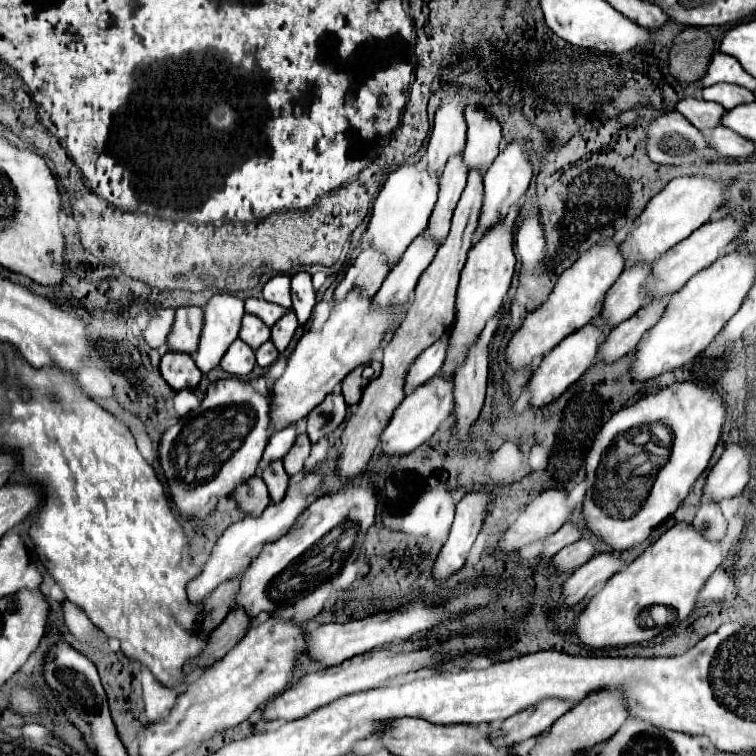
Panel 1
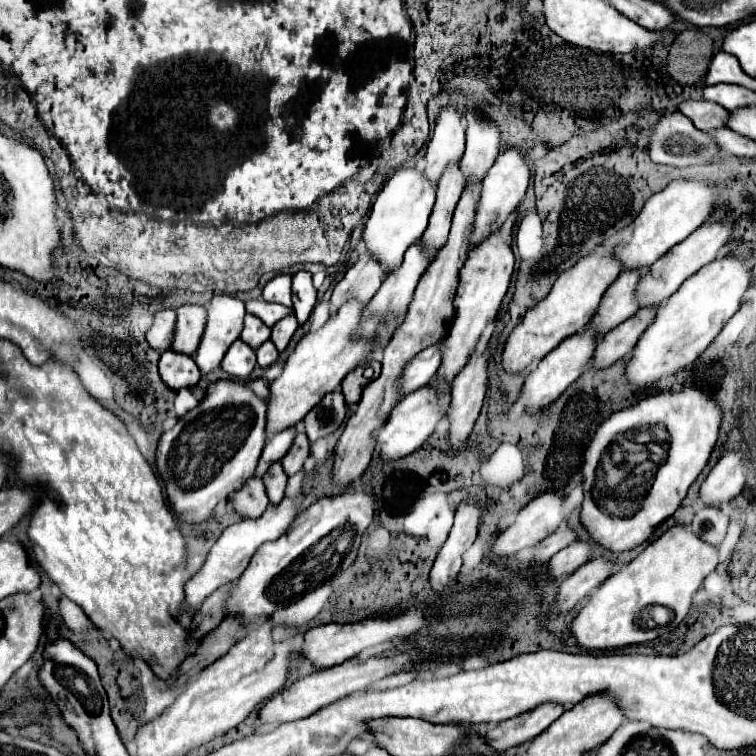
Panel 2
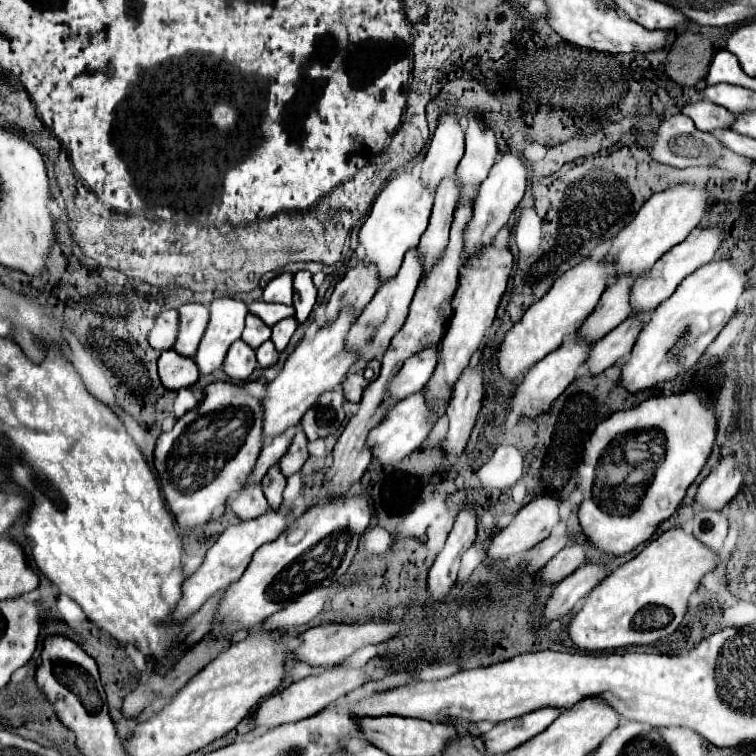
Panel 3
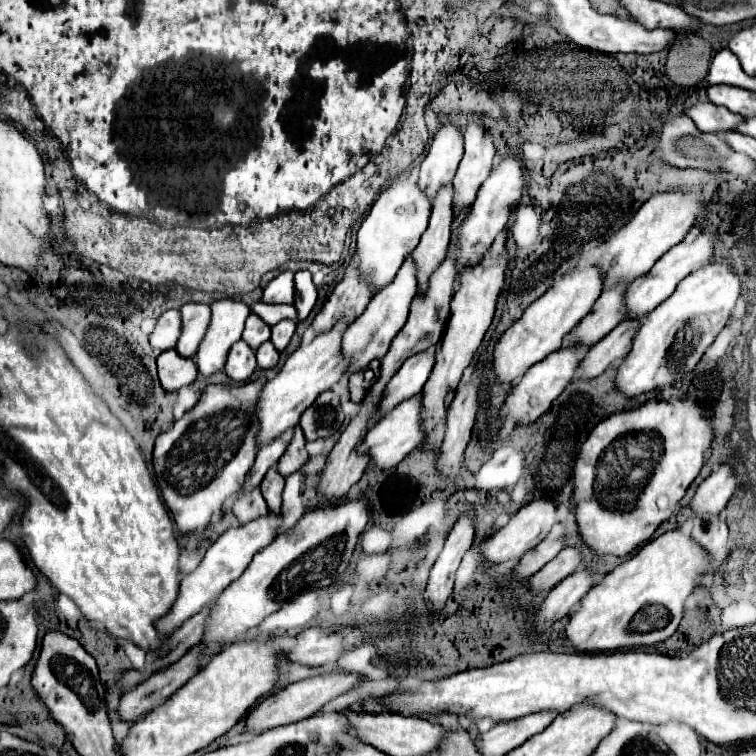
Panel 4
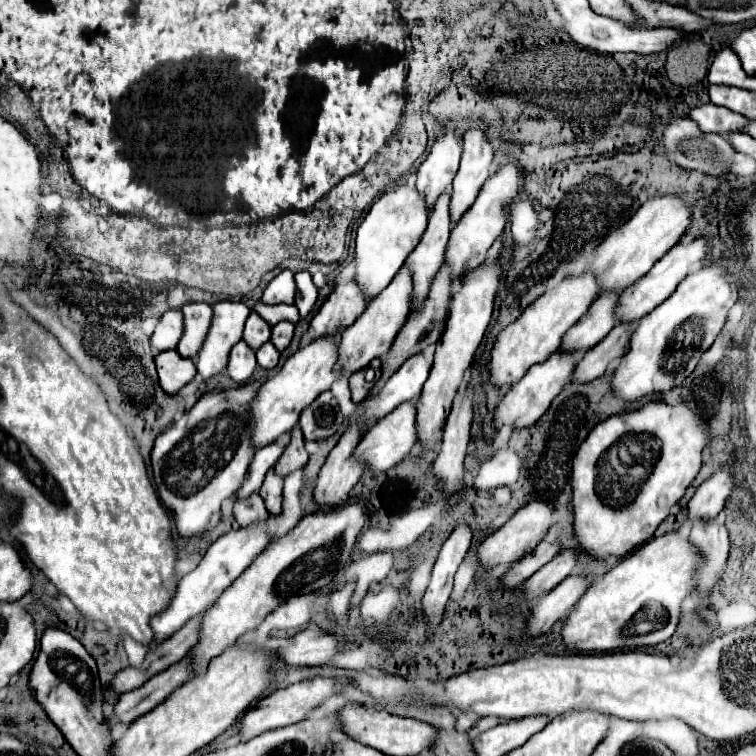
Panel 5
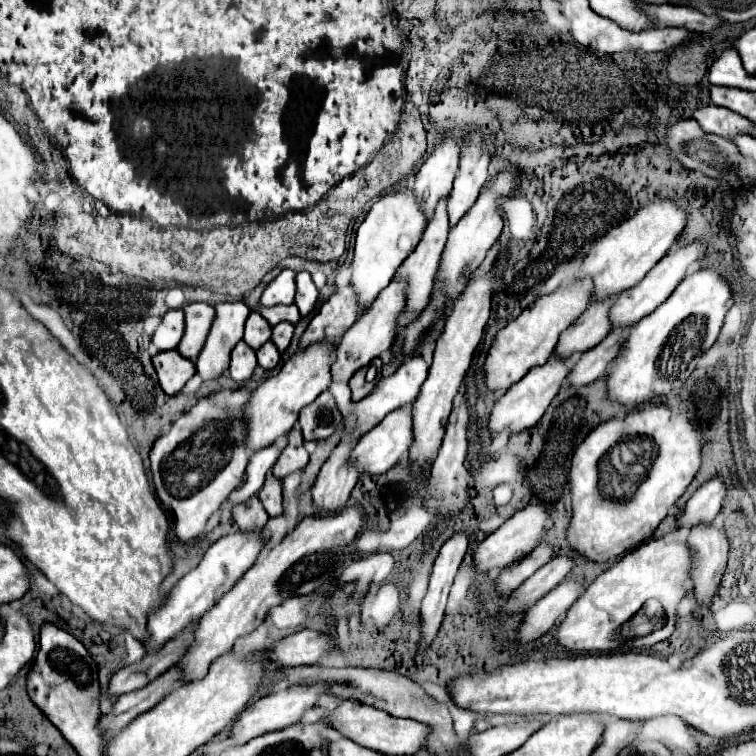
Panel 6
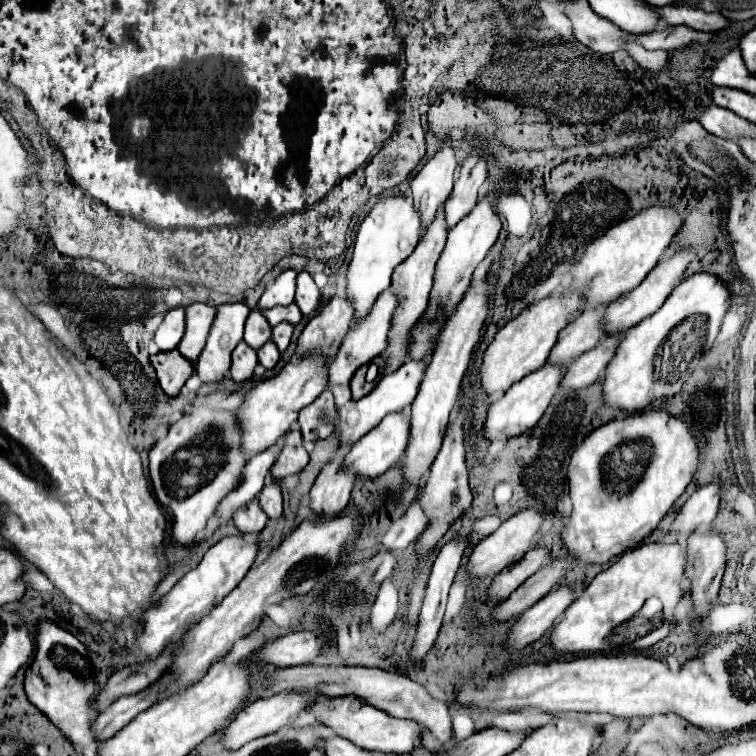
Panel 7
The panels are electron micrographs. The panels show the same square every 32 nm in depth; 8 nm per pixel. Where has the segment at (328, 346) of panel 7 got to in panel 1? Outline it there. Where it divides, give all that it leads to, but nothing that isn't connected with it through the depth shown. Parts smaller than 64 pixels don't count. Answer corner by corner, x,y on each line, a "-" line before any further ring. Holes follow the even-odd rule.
364,248
358,254
356,262
348,268
344,280
336,286
334,304
336,300
344,300
344,296
352,288
360,288
364,296
374,296
380,284
384,282
384,278
388,276
388,272
390,272
390,266
386,264
384,256
380,256
380,252
376,252
374,248

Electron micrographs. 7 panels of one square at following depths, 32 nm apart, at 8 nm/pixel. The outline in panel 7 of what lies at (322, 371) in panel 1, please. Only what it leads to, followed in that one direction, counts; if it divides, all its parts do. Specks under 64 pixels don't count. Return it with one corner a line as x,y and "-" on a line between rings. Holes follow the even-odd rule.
310,354
296,364
286,364
279,372
270,378
262,380
246,392
244,402
236,412
236,422
240,424
240,438
244,444
246,458
270,448
280,436
284,436
292,424
298,420
298,412
316,400
322,390
328,386
328,364
320,354

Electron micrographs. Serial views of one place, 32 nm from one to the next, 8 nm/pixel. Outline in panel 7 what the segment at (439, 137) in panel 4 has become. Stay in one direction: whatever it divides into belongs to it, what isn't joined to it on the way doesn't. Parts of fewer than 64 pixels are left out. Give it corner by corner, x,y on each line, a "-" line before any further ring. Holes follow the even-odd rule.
444,142
444,146
436,152
436,156
422,166
422,170
412,180
412,194
416,210
422,218
422,234
426,232
428,224
436,218
438,208
448,200
452,192
452,180
454,172
458,168
456,154
450,142

